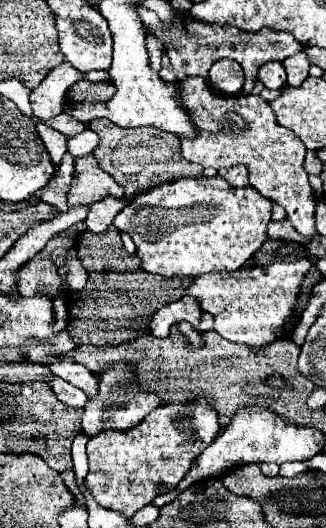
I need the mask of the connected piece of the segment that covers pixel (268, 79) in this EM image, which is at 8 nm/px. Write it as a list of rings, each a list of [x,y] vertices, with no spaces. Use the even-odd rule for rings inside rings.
[[[271,61],[267,65],[261,65],[257,79],[267,87],[267,89],[281,89],[285,85],[285,69],[279,61]]]

